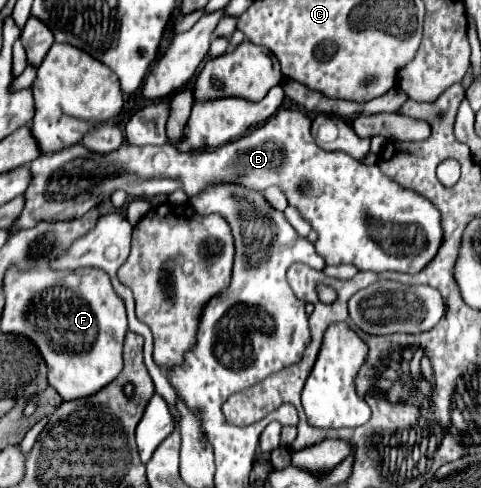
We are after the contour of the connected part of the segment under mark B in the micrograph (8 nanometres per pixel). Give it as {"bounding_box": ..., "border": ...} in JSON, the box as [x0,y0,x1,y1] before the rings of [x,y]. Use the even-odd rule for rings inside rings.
{"bounding_box":[16,109,444,275],"border":[[[280,109],[274,117],[270,117],[266,123],[258,125],[256,129],[248,131],[244,137],[222,145],[214,151],[200,153],[196,157],[188,157],[188,153],[176,151],[172,145],[160,145],[160,147],[132,147],[122,145],[118,151],[108,155],[98,155],[84,145],[74,145],[64,151],[58,151],[54,155],[42,155],[36,159],[36,169],[32,165],[32,179],[24,193],[24,209],[20,217],[16,219],[16,225],[20,229],[34,227],[38,221],[66,221],[74,217],[82,217],[88,213],[94,205],[102,203],[114,189],[124,189],[132,197],[154,197],[160,193],[174,193],[176,189],[184,189],[188,197],[200,193],[210,183],[242,183],[248,189],[264,191],[266,187],[278,185],[288,195],[288,203],[294,205],[304,219],[310,221],[312,229],[320,235],[320,245],[316,245],[316,253],[326,259],[328,265],[354,265],[358,271],[398,271],[416,275],[432,257],[436,257],[440,249],[440,241],[444,241],[444,231],[440,225],[440,211],[434,209],[430,201],[426,201],[416,191],[404,189],[396,185],[392,179],[388,179],[378,165],[364,165],[350,155],[342,151],[324,151],[320,149],[312,135],[310,135],[310,117],[300,111]],[[118,177],[118,187],[108,179]],[[300,181],[306,181],[310,187],[306,193],[298,191]]]}

